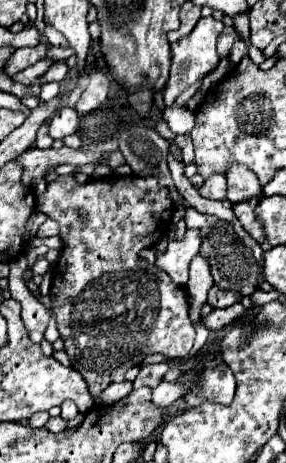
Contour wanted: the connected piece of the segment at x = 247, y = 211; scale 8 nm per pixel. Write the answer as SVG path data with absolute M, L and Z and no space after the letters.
M252 198L250 202L234 204L234 214L242 222L242 226L250 232L250 236L262 244L264 242L264 232L260 228L260 222L256 222L256 218L254 218L254 206L256 204L258 204L258 198Z

